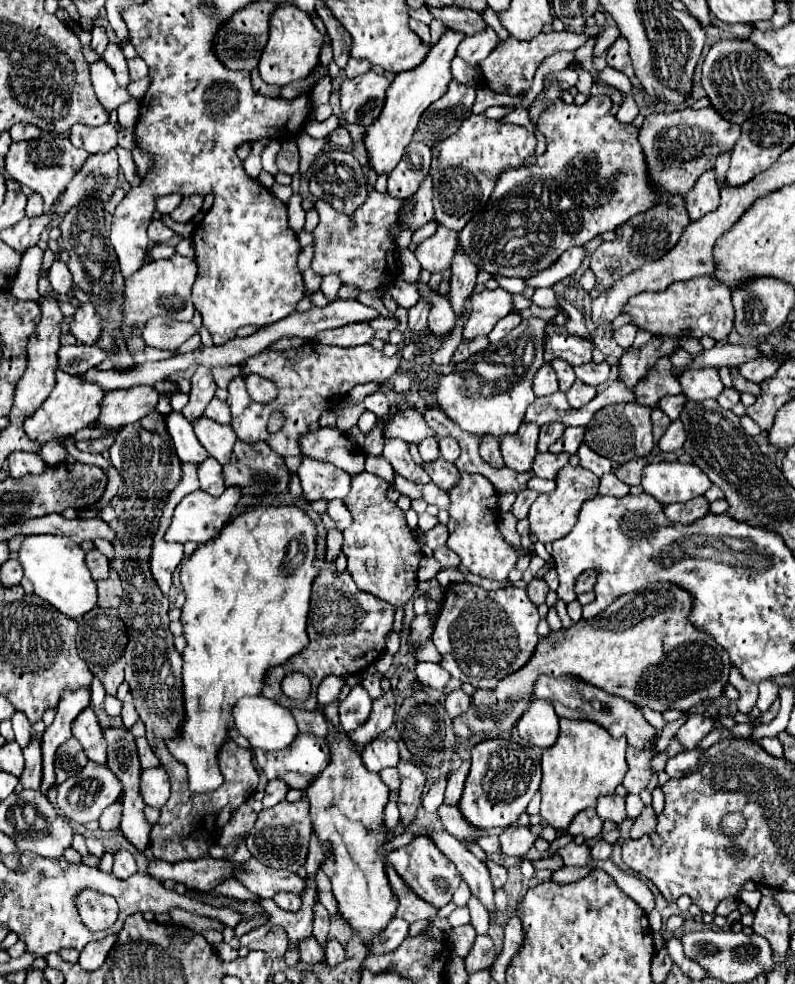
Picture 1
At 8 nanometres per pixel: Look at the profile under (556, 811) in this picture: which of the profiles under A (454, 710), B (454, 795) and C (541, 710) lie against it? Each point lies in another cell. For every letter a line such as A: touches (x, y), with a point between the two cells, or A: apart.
A: apart
B: apart
C: touches (556, 737)

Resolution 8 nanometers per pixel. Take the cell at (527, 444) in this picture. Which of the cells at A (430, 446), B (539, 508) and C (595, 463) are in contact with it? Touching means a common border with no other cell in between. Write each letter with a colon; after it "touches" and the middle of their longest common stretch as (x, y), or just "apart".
A: apart
B: apart
C: apart

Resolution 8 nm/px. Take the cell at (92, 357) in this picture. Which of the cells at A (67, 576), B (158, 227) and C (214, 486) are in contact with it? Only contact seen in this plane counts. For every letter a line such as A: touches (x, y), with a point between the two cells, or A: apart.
A: apart
B: apart
C: apart

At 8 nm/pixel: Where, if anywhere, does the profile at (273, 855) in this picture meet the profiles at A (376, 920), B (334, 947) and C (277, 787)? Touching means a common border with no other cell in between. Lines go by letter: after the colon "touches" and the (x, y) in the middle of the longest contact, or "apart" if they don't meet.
A: touches (309, 812)
B: apart
C: touches (274, 805)

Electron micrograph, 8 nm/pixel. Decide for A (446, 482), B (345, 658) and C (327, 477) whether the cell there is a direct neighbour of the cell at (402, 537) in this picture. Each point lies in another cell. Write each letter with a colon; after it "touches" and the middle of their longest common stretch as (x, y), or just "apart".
A: apart
B: touches (368, 592)
C: touches (349, 489)

